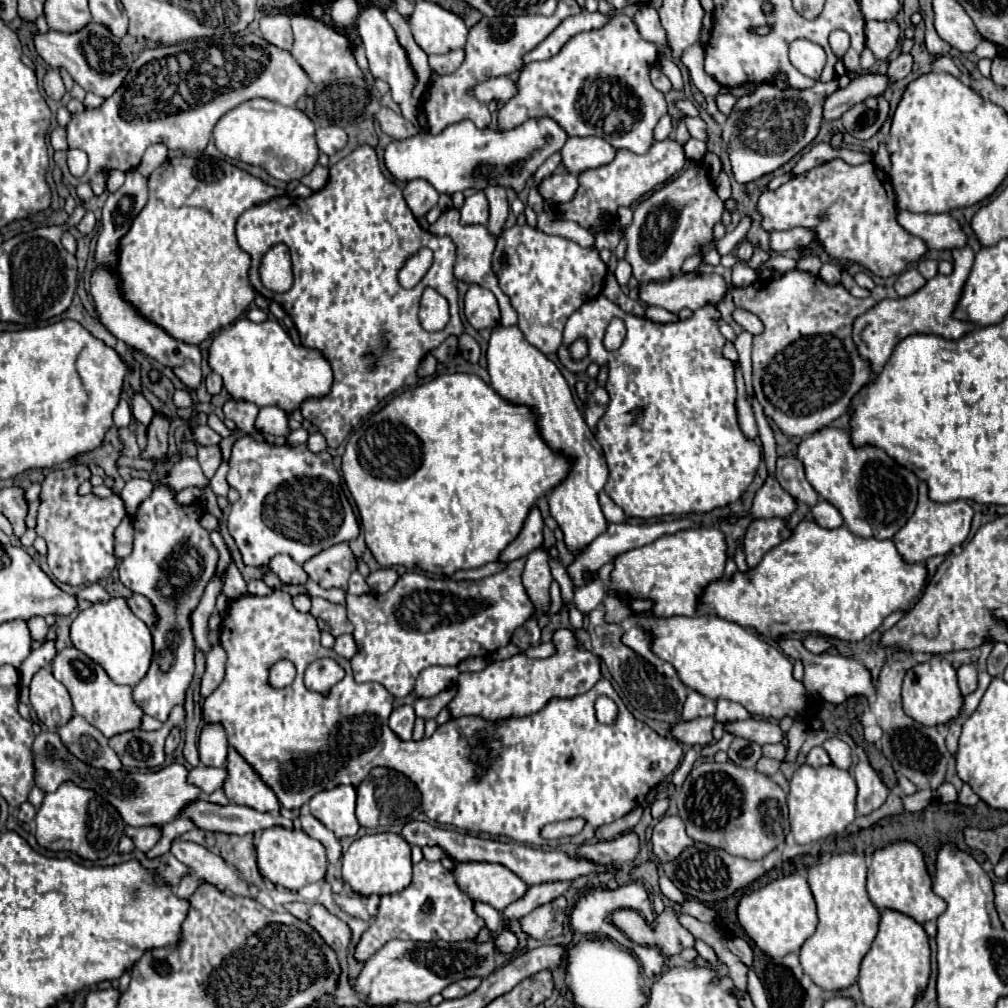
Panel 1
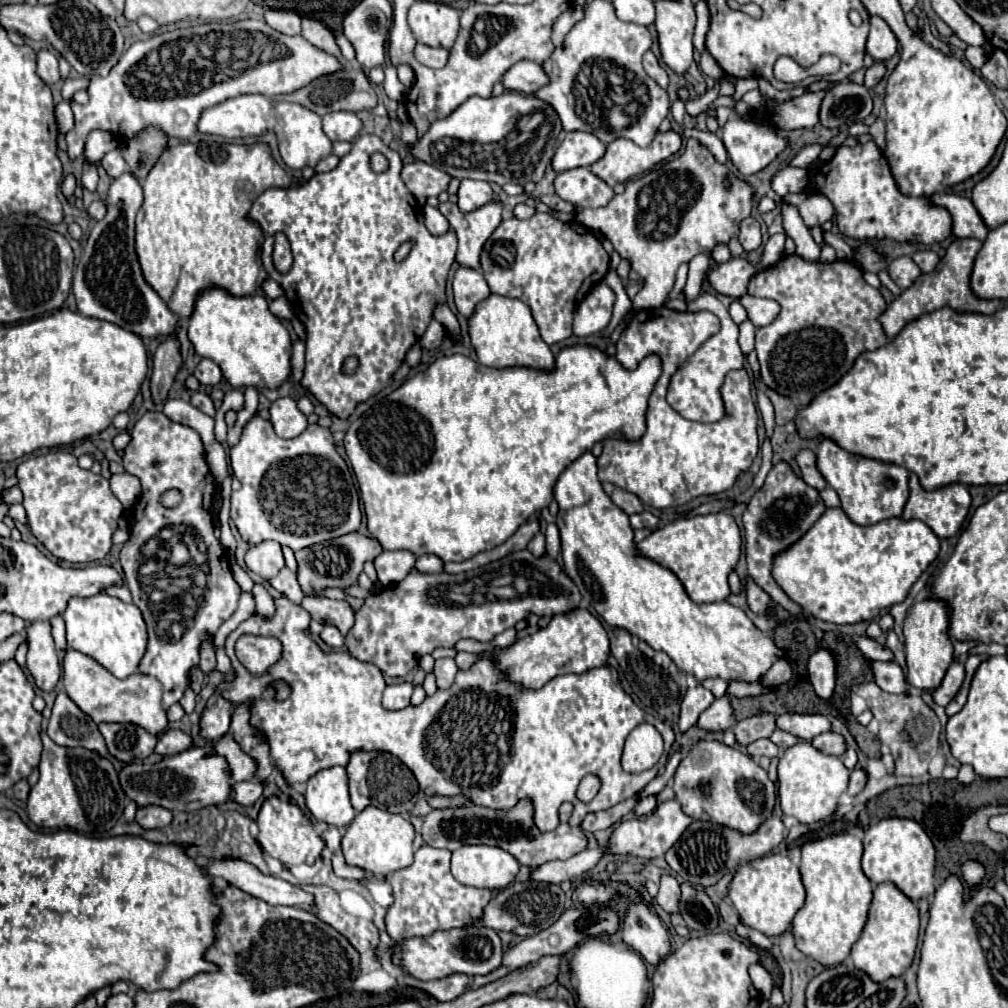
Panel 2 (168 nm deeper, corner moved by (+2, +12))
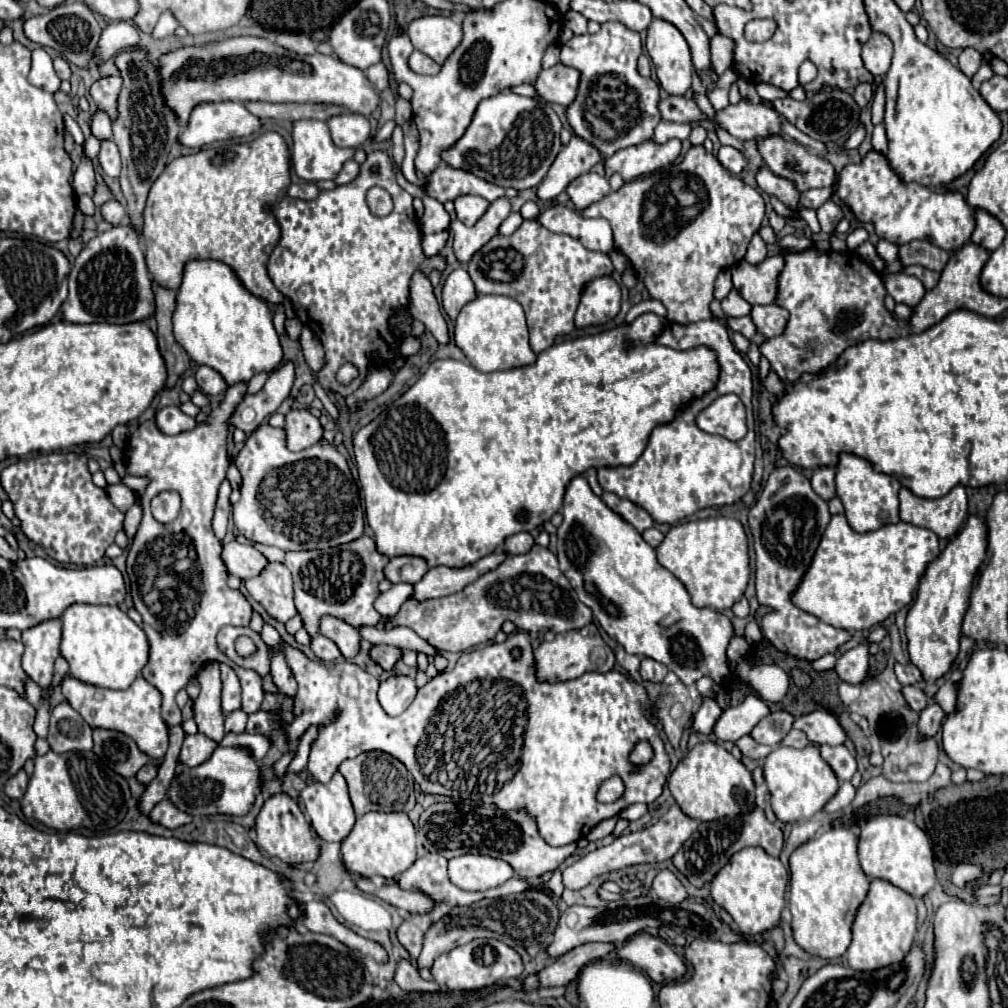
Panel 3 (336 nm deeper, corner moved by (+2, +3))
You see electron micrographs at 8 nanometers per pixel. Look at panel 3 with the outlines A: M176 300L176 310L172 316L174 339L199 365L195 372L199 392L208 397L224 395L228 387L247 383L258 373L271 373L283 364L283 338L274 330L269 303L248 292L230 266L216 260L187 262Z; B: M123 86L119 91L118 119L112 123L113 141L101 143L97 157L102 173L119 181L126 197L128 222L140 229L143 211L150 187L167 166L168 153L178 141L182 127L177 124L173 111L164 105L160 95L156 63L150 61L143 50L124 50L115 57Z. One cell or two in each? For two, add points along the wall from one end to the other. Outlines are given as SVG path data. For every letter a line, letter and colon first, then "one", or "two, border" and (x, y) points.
A: two, border (199, 366), (202, 364), (209, 365), (229, 386)
B: two, border (113, 140), (120, 157), (118, 179)

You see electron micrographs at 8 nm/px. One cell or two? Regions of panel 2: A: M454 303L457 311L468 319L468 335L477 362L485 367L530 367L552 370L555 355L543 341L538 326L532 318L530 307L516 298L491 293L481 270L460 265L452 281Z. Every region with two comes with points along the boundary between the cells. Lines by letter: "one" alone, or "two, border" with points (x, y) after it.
A: two, border (491, 293), (483, 298), (466, 317)

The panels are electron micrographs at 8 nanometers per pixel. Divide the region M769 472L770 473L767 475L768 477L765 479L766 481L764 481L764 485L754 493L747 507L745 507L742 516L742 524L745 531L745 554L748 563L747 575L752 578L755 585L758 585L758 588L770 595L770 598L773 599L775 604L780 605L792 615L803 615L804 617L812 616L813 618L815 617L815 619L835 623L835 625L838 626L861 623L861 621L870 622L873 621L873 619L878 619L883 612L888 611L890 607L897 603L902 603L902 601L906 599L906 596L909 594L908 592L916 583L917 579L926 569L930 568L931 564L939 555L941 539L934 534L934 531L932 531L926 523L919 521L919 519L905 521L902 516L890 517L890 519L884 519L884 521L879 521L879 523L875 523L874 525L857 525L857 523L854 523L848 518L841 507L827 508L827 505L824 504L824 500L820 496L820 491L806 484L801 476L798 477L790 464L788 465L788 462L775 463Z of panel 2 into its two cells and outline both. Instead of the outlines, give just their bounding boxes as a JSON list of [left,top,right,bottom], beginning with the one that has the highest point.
[[742,462,827,615],[772,507,940,626]]

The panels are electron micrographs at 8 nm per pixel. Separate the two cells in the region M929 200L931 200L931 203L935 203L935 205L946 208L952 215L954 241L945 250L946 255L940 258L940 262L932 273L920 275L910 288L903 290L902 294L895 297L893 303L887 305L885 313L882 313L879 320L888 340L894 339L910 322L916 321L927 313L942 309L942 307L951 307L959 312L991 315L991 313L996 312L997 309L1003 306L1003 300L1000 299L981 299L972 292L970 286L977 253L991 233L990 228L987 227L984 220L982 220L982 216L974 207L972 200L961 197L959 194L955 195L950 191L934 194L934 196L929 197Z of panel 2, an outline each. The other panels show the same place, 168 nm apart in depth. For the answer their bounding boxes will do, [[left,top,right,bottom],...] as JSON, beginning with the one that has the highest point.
[[929,191,991,242],[879,237,1003,340]]

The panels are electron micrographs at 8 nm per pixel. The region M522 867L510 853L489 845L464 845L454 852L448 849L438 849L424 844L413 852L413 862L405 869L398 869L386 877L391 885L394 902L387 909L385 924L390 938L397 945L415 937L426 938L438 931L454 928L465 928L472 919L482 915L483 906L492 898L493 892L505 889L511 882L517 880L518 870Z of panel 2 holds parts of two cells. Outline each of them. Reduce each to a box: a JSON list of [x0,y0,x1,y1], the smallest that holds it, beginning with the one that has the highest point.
[[385,844,492,945],[451,845,522,892]]

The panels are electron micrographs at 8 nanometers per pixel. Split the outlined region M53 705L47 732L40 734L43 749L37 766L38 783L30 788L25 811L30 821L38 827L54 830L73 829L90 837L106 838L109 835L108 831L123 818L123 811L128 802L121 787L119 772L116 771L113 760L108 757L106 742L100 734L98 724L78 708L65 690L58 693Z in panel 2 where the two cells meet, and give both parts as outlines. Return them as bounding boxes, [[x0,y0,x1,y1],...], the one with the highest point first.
[[47,690,108,756],[25,732,128,838]]

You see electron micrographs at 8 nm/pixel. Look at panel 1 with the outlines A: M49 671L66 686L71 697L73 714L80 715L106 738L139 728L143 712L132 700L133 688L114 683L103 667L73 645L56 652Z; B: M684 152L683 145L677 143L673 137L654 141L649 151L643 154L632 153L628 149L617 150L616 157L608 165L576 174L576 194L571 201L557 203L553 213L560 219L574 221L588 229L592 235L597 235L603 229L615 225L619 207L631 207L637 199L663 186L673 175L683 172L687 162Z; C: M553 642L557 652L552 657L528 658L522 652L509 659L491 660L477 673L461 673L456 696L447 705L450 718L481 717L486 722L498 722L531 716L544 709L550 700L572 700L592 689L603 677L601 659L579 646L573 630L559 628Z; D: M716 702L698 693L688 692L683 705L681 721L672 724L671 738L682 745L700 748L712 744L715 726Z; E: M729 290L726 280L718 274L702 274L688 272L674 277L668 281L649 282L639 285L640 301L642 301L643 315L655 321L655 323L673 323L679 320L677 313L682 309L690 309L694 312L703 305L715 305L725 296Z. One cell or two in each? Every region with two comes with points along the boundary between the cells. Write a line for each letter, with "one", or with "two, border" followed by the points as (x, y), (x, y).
A: one
B: one
C: one
D: two, border (713, 716), (697, 716), (688, 720), (681, 720)
E: two, border (644, 306), (655, 305), (676, 314)

